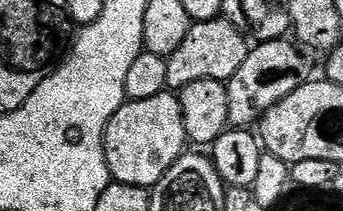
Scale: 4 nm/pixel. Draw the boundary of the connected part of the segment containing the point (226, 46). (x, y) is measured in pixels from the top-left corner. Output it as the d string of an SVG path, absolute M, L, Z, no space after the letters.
M226 19L214 21L196 21L192 24L189 35L185 35L185 43L177 47L167 58L167 83L172 90L183 89L189 83L197 83L197 79L213 79L221 82L230 81L237 71L241 71L241 63L245 63L249 52L249 41L244 33Z

